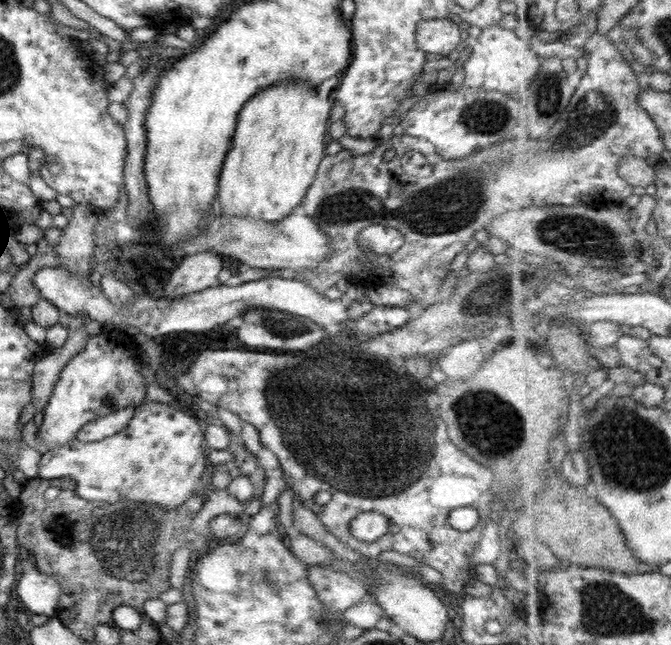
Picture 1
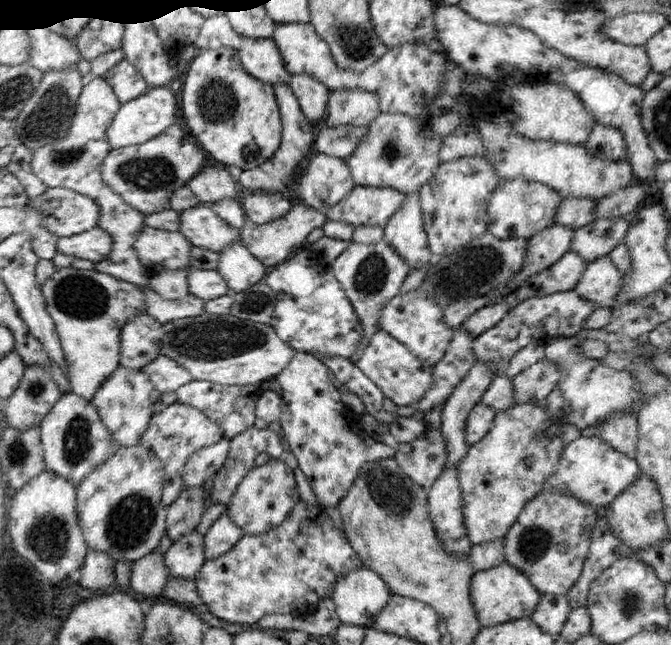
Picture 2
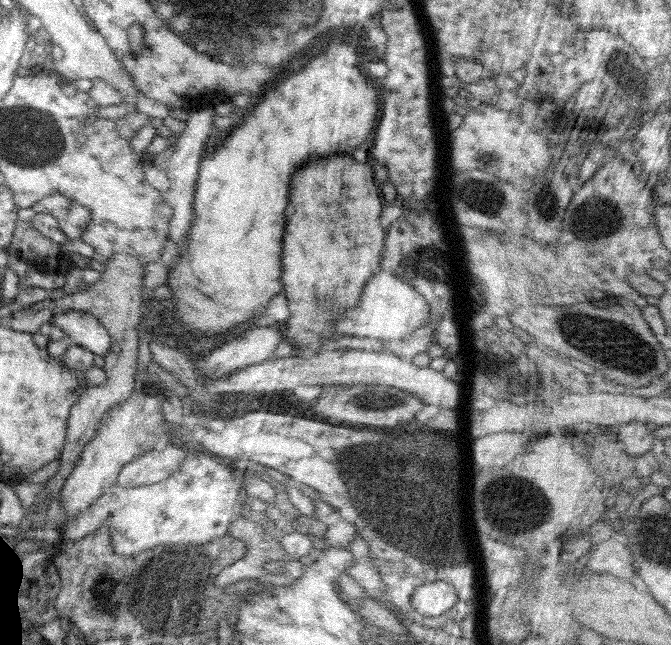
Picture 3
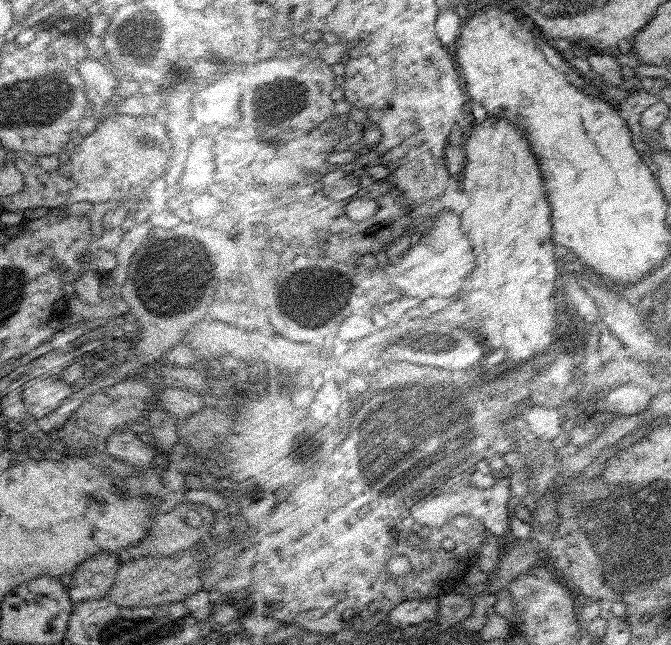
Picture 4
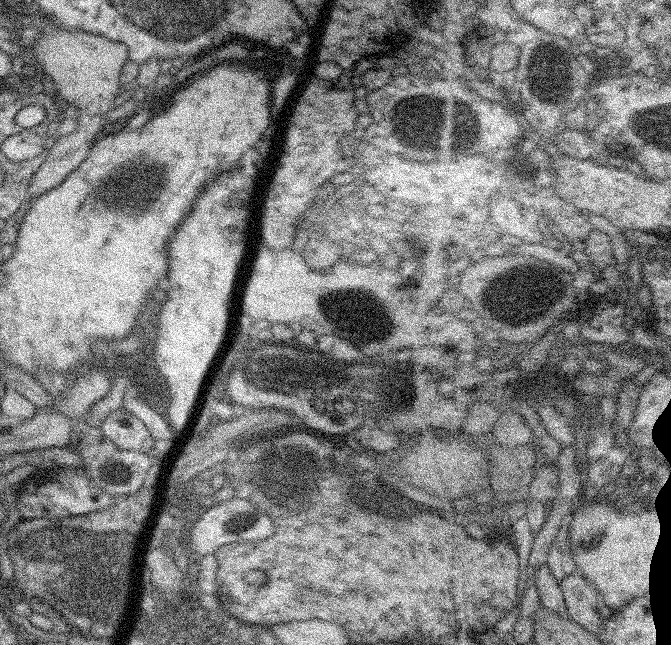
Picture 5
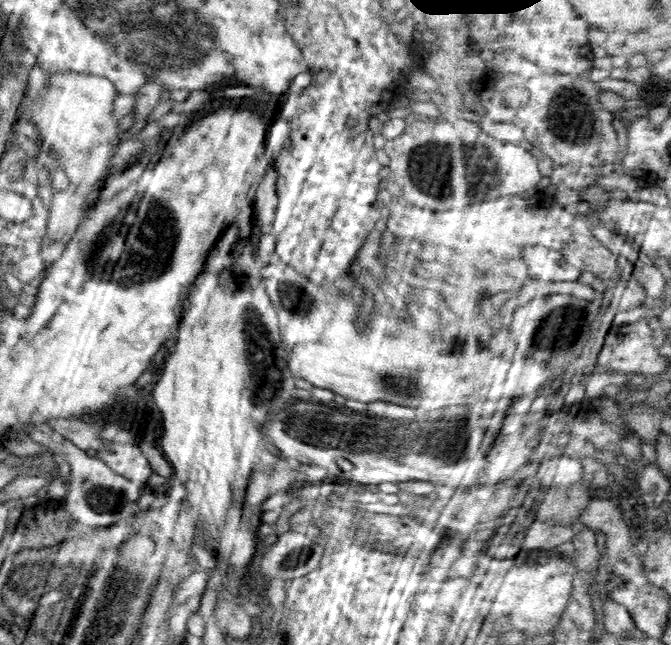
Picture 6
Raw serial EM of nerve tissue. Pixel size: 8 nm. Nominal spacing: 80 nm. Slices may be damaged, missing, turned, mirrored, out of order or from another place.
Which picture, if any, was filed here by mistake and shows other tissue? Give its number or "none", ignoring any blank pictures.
2

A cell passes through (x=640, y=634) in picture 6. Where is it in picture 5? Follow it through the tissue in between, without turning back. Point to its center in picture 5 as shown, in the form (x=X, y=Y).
(x=551, y=595)

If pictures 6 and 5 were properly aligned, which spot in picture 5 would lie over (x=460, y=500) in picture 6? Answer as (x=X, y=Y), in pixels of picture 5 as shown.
(x=423, y=462)

